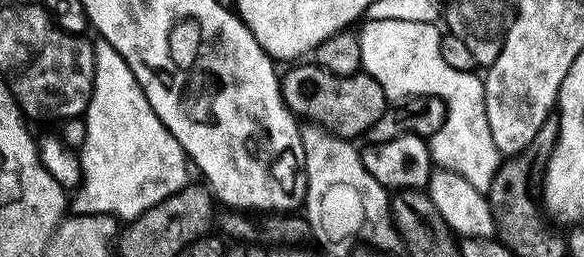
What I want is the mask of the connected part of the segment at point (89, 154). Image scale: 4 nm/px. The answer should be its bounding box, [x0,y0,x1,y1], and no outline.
[72,40,160,220]

